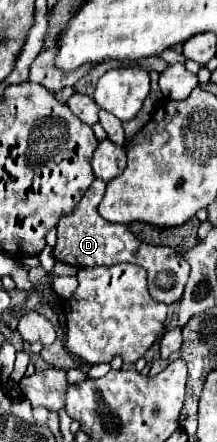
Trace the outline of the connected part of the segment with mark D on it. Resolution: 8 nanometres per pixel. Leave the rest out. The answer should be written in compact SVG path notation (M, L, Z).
M96 178L92 182L92 186L86 190L86 194L82 196L82 200L76 204L76 210L60 216L58 226L56 226L58 244L54 246L54 258L58 262L62 260L64 264L70 264L76 268L102 266L102 264L110 266L110 264L118 264L118 262L138 264L138 266L146 268L146 272L148 272L148 288L150 288L152 298L162 304L176 304L182 298L182 290L184 290L188 274L190 274L188 262L178 252L168 254L168 250L174 250L170 246L144 244L128 230L128 226L106 222L98 214L98 204L104 198L104 190L106 190L106 182Z

